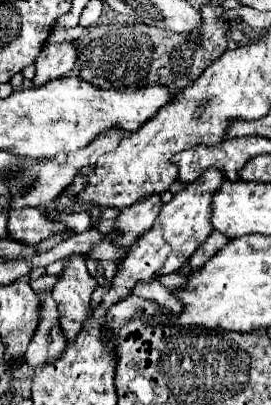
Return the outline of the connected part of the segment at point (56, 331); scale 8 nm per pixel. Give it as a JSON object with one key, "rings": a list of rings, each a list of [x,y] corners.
{"rings":[[[44,274],[36,280],[30,280],[30,286],[36,290],[36,296],[40,298],[40,310],[42,310],[38,330],[24,354],[24,362],[30,368],[54,362],[66,348],[66,336],[62,334],[62,328],[58,322],[58,304],[52,300],[50,288],[58,278],[59,274]]]}

